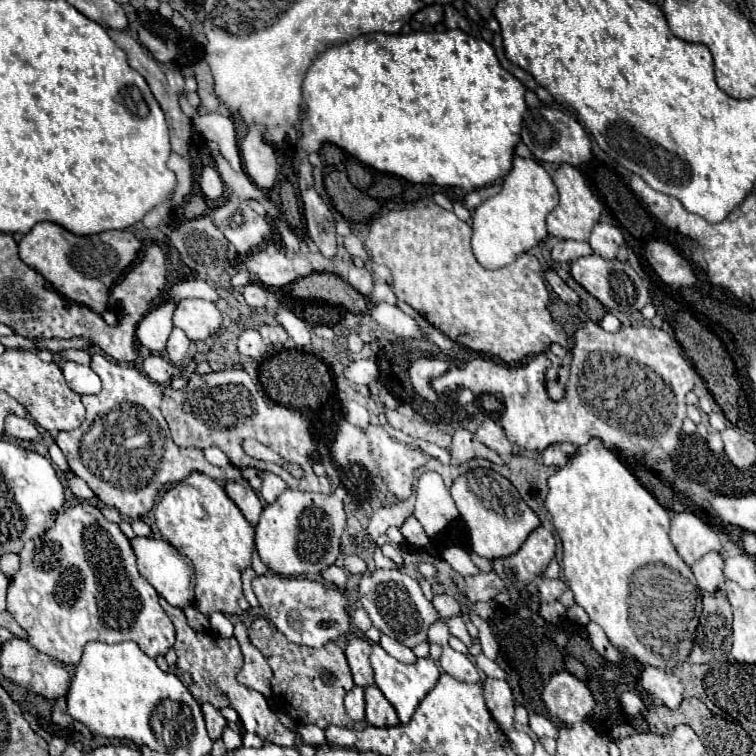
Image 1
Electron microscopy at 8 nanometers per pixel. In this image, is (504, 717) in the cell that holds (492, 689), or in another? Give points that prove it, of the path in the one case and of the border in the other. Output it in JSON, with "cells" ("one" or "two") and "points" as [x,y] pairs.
{"cells":"one","points":[[500,702]]}

